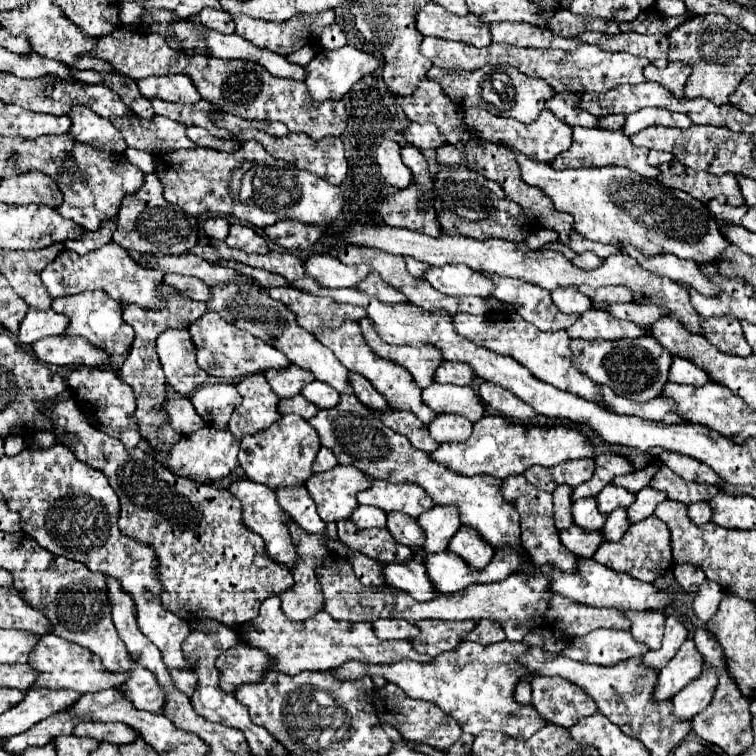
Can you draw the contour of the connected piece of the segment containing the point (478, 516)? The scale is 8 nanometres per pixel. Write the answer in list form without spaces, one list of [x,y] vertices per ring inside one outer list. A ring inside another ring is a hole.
[[[344,394],[340,396],[340,404],[330,408],[330,410],[320,410],[314,418],[308,420],[318,436],[324,448],[332,450],[332,454],[336,456],[338,464],[352,464],[356,468],[360,468],[366,476],[370,478],[378,478],[378,480],[388,480],[388,482],[416,482],[420,484],[436,504],[454,504],[460,510],[460,520],[466,526],[472,526],[480,532],[480,536],[492,546],[492,548],[516,548],[520,550],[520,522],[516,516],[516,508],[512,508],[512,504],[508,504],[502,496],[500,496],[500,480],[496,480],[494,476],[460,476],[456,472],[448,472],[448,468],[440,468],[440,464],[436,464],[430,454],[426,454],[424,450],[414,448],[404,436],[392,432],[390,428],[386,428],[380,418],[376,414],[372,414],[370,408],[366,408],[364,404],[360,404],[360,400],[356,400],[354,394]]]

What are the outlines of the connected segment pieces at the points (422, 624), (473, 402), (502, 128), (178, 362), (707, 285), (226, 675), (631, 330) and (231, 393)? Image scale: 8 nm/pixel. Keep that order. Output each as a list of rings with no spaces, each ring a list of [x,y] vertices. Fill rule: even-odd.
[[[420,620],[416,626],[420,634],[412,640],[416,652],[428,656],[440,656],[442,652],[454,650],[464,634],[472,632],[478,620],[464,620],[464,622],[446,622],[446,620]]]
[[[432,382],[426,390],[422,390],[422,400],[434,412],[456,412],[466,416],[470,422],[478,422],[486,408],[476,400],[476,394],[470,386],[454,386],[454,384],[438,384]]]
[[[466,108],[464,120],[466,120],[466,124],[468,124],[468,128],[470,128],[470,132],[474,136],[490,140],[490,142],[496,142],[496,144],[512,146],[514,150],[526,154],[532,160],[540,160],[540,162],[552,162],[560,152],[568,150],[570,144],[572,144],[572,128],[568,124],[564,124],[562,120],[558,120],[548,110],[542,110],[538,120],[532,122],[532,124],[522,124],[522,122],[512,120],[512,118],[492,116],[484,108]]]
[[[168,330],[156,340],[156,350],[170,390],[188,396],[210,376],[196,364],[196,346],[188,330]]]
[[[620,244],[620,252],[632,256],[644,270],[666,276],[674,282],[686,282],[704,296],[720,294],[720,288],[716,284],[712,284],[706,276],[702,276],[696,262],[692,262],[692,260],[682,260],[678,256],[672,256],[672,254],[644,256],[642,252],[636,252],[636,248],[632,248],[630,244]]]
[[[238,642],[230,650],[216,658],[216,668],[220,672],[220,688],[224,692],[236,692],[240,684],[252,684],[264,680],[264,672],[270,672],[274,660],[260,648]]]
[[[594,308],[584,312],[580,320],[572,324],[566,332],[570,338],[584,338],[584,340],[620,340],[620,338],[646,336],[646,332],[638,324],[612,318],[610,314]]]
[[[206,384],[192,394],[196,412],[212,426],[226,426],[232,410],[242,402],[234,384]]]

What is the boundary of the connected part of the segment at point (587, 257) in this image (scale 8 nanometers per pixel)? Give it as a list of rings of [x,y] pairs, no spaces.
[[[584,252],[582,256],[576,256],[572,262],[574,262],[578,268],[582,268],[582,270],[594,270],[594,268],[598,268],[604,260],[598,258],[598,256],[592,254],[592,252]]]

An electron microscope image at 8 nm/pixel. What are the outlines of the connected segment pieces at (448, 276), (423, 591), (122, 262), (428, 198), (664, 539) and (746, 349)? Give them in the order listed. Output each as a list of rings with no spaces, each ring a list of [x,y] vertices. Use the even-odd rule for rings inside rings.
[[[464,264],[430,266],[420,278],[424,278],[424,280],[430,282],[438,292],[448,294],[448,296],[480,296],[480,298],[486,298],[486,296],[492,294],[492,288],[496,288],[490,278],[482,276],[480,272],[474,272],[472,268],[468,268],[468,266],[464,266]]]
[[[410,560],[404,564],[386,564],[384,578],[390,586],[394,586],[396,590],[408,592],[412,598],[416,598],[420,602],[432,600],[432,596],[438,594],[432,588],[428,574],[424,572],[424,564],[420,564],[418,560]]]
[[[110,242],[110,244],[102,246],[100,250],[88,252],[84,256],[80,256],[72,250],[62,252],[54,262],[50,262],[42,270],[42,282],[48,290],[48,294],[54,298],[68,296],[68,294],[80,294],[86,290],[104,290],[118,302],[134,304],[134,274],[150,274],[150,268],[136,266],[132,256],[124,248]]]
[[[410,144],[402,146],[402,162],[412,170],[412,184],[410,188],[404,188],[404,190],[396,190],[394,194],[388,194],[384,196],[378,204],[376,204],[376,212],[382,216],[384,224],[388,226],[400,226],[400,228],[410,228],[410,230],[416,230],[416,232],[424,232],[428,236],[440,236],[442,234],[442,228],[440,228],[440,222],[436,220],[436,210],[434,210],[434,180],[428,172],[428,164],[422,156],[422,152]]]
[[[656,516],[636,522],[628,528],[628,532],[624,534],[624,538],[620,542],[602,542],[594,554],[594,560],[616,572],[624,572],[636,580],[654,582],[658,576],[662,576],[666,570],[672,570],[672,566],[674,566],[668,526],[662,520],[658,520]]]
[[[732,316],[722,318],[700,318],[700,324],[704,324],[704,338],[710,340],[712,346],[716,346],[720,352],[734,354],[734,356],[750,356],[752,348],[748,346],[740,320]]]

